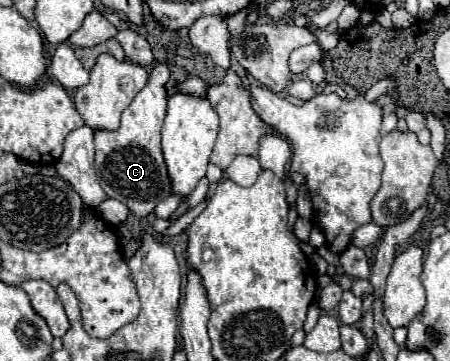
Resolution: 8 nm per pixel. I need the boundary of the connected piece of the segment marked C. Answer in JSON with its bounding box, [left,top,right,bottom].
[95,63,171,217]

